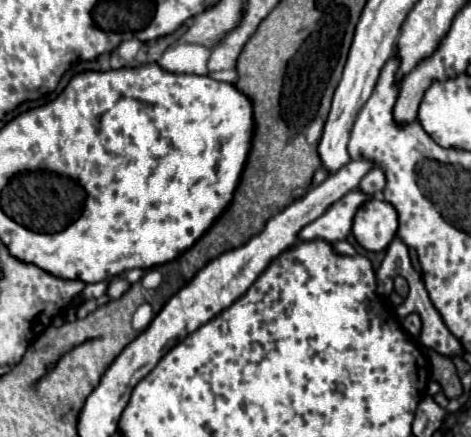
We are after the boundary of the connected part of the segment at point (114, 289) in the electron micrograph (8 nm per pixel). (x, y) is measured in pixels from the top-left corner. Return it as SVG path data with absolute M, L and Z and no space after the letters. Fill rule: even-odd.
M123 276L112 278L109 282L107 295L110 299L118 299L129 290L129 286L131 286L131 284L129 284Z

